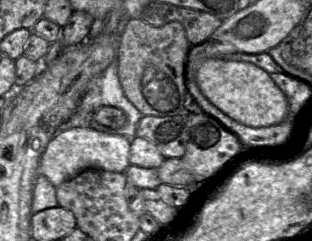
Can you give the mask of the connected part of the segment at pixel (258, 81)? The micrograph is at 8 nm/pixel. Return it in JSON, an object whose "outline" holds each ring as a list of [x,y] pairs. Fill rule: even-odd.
{"outline":[[[207,59],[199,66],[196,81],[202,94],[213,105],[245,126],[260,128],[276,125],[288,115],[289,104],[285,94],[269,73],[252,63]]]}

